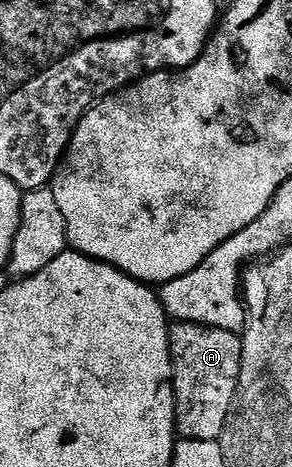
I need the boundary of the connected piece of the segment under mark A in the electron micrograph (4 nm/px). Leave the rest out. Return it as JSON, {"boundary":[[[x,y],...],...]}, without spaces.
{"boundary":[[[176,321],[170,326],[169,347],[173,361],[175,432],[183,439],[217,442],[239,383],[241,336],[230,330]]]}

